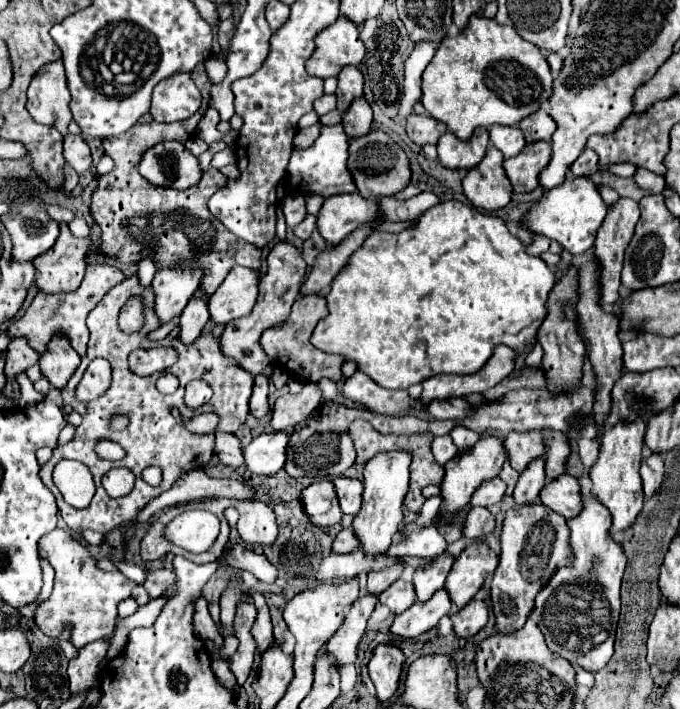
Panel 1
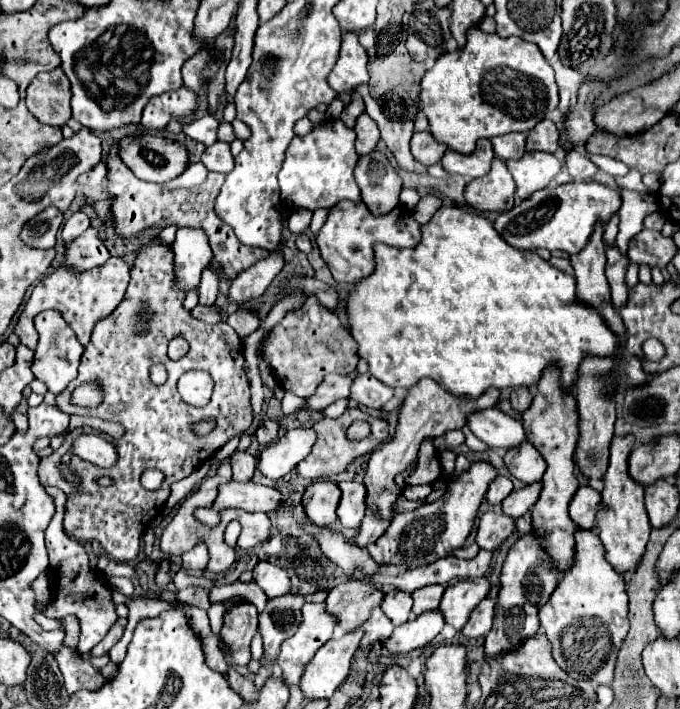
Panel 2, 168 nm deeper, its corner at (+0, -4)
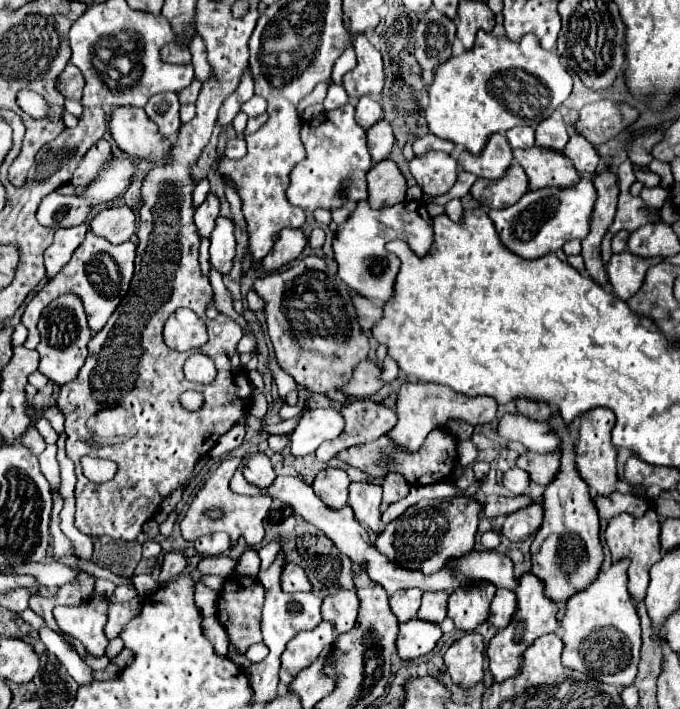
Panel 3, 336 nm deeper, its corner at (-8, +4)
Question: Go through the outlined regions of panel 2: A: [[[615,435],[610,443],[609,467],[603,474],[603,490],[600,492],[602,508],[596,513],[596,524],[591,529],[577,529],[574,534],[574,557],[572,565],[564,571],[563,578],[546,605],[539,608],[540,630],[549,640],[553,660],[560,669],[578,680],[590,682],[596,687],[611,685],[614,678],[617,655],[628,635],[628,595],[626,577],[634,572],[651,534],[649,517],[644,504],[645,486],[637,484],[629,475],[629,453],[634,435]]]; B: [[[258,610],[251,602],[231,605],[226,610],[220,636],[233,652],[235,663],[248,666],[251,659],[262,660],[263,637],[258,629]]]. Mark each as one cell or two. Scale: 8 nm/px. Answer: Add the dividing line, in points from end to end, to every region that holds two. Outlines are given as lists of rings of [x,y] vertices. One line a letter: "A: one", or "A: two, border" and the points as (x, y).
A: two, border (595, 527), (598, 539), (604, 549), (604, 558), (619, 573), (625, 575)
B: two, border (258, 629), (250, 642), (248, 652), (251, 658)

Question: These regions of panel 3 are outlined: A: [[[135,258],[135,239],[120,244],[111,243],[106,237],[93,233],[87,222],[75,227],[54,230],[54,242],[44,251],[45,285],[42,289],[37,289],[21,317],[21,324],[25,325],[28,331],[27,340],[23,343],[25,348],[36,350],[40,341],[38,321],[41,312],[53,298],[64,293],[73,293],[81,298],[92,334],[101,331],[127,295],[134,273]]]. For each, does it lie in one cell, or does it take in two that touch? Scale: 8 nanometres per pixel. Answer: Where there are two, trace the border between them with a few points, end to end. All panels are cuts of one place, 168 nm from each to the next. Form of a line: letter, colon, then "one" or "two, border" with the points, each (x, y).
A: two, border (88, 228), (70, 258), (46, 281)

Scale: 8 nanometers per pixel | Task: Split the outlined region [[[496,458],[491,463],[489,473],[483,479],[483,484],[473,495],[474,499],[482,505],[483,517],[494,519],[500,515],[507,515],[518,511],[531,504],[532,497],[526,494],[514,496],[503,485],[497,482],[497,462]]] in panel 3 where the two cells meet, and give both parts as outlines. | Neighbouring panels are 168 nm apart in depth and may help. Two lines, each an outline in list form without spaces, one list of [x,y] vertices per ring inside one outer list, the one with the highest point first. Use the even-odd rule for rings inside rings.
[[[496,458],[491,463],[491,468],[489,470],[489,473],[485,476],[483,479],[483,484],[480,486],[480,489],[478,489],[477,493],[473,495],[474,499],[478,501],[481,505],[485,503],[485,499],[489,497],[489,495],[499,495],[499,496],[505,496],[505,497],[512,497],[512,495],[507,488],[503,485],[499,485],[497,482],[497,462],[499,458]]]
[[[526,494],[512,497],[505,497],[499,495],[489,495],[485,499],[485,503],[482,504],[482,514],[483,517],[487,519],[494,519],[500,515],[507,515],[518,511],[523,507],[531,504],[532,497]]]

